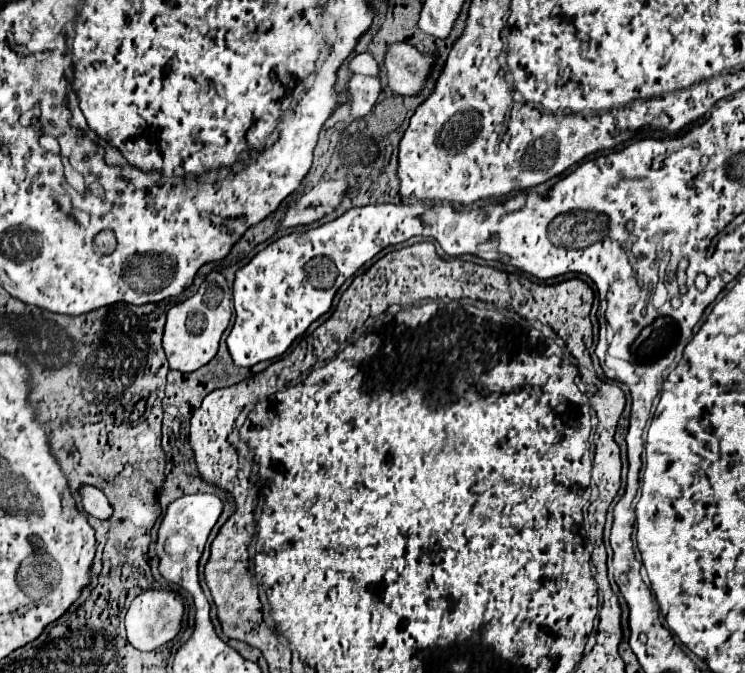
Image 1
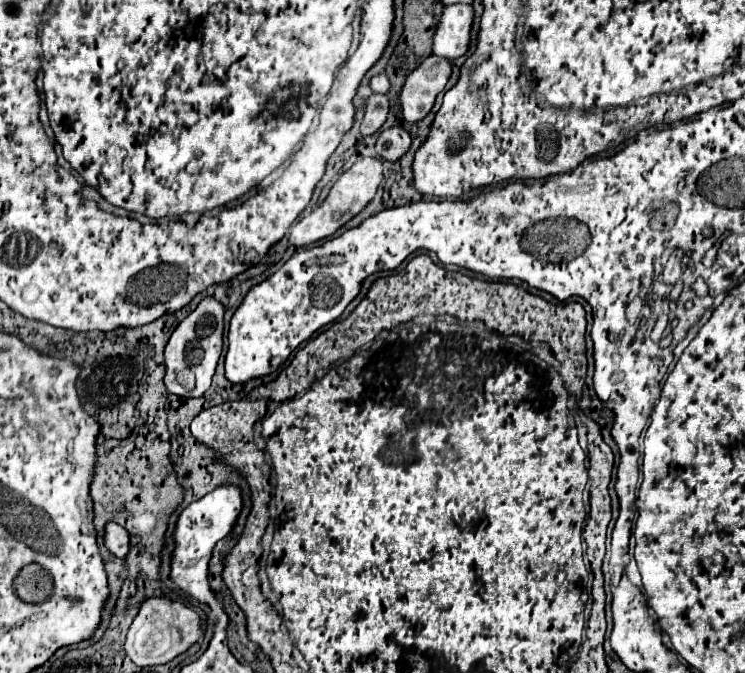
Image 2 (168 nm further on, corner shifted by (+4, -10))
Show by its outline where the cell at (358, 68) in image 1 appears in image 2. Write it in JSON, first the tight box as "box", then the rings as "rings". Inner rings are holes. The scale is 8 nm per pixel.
{"box":[370,73,390,93],"rings":[[[380,73],[370,81],[370,87],[374,93],[388,93],[390,91],[390,79],[384,73]]]}

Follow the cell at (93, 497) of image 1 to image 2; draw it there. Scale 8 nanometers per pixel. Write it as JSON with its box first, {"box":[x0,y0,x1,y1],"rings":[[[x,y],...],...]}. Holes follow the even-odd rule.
{"box":[106,523,130,559],"rings":[[[116,523],[106,525],[106,547],[118,559],[126,559],[126,555],[130,551],[130,535],[124,531],[124,527],[120,527]]]}

